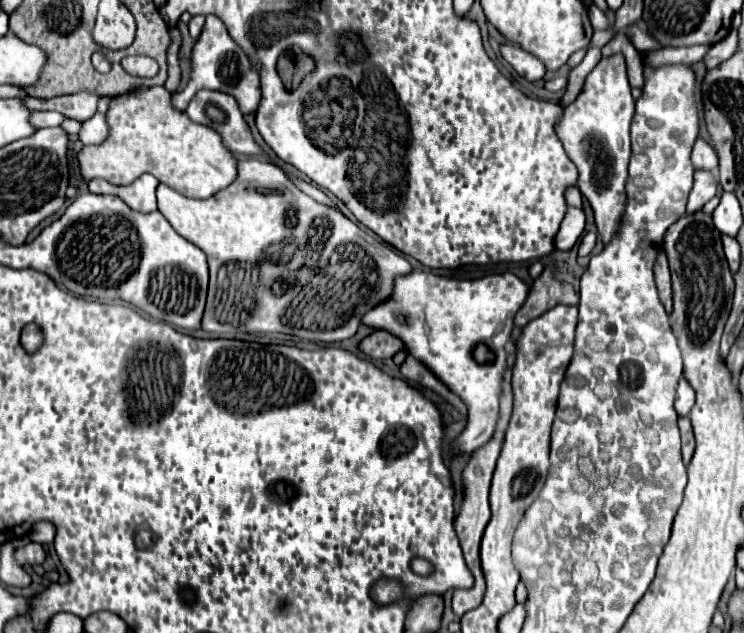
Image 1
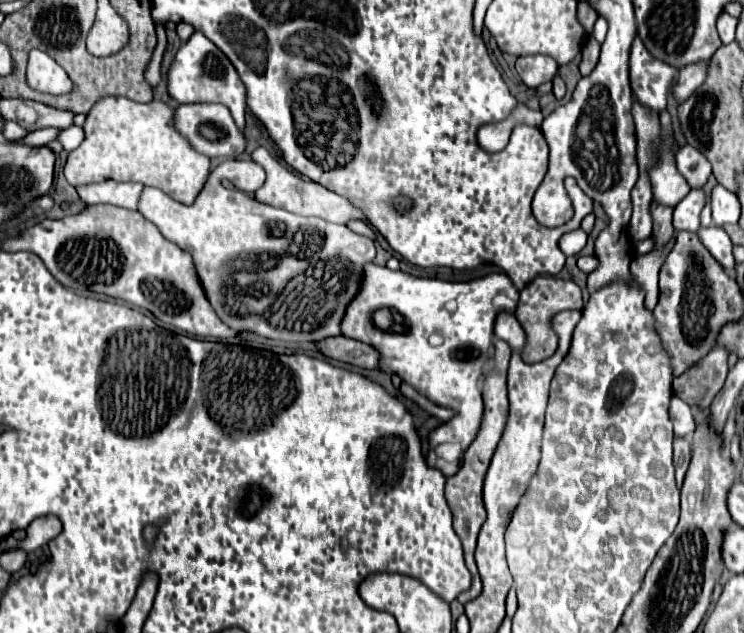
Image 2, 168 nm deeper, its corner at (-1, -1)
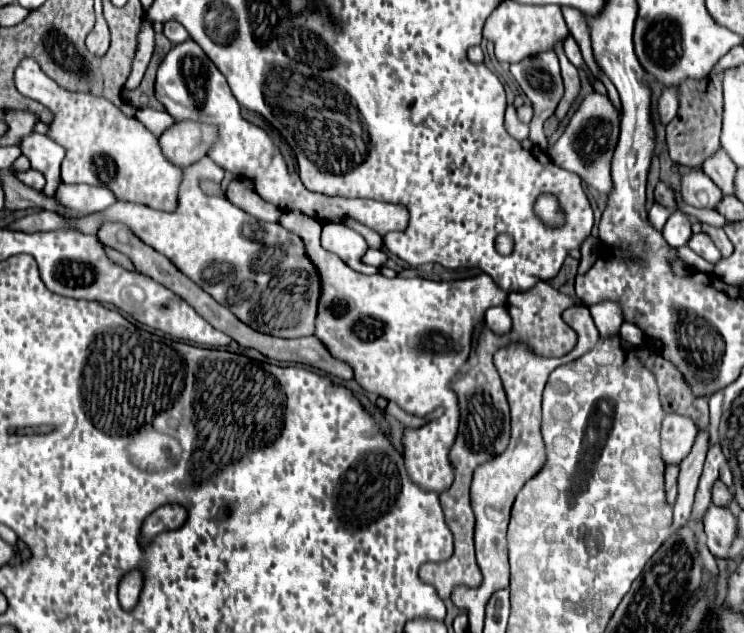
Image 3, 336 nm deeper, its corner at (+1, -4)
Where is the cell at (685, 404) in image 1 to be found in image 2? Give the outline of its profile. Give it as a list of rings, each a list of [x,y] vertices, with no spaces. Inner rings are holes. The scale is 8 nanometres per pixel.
[[[673,397],[671,399],[671,407],[669,407],[669,417],[671,417],[671,423],[673,423],[673,433],[675,437],[691,437],[697,429],[697,423],[693,419],[693,413],[691,413],[691,407],[681,401],[679,397]]]

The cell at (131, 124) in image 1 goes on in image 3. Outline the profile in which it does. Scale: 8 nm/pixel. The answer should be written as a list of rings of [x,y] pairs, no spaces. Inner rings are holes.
[[[33,56],[23,58],[23,62],[17,66],[15,86],[23,96],[45,104],[55,114],[49,136],[67,150],[67,156],[61,164],[63,182],[107,186],[119,200],[145,202],[157,210],[173,212],[177,208],[183,168],[165,158],[159,138],[135,116],[125,116],[103,96],[65,90],[41,70]]]

